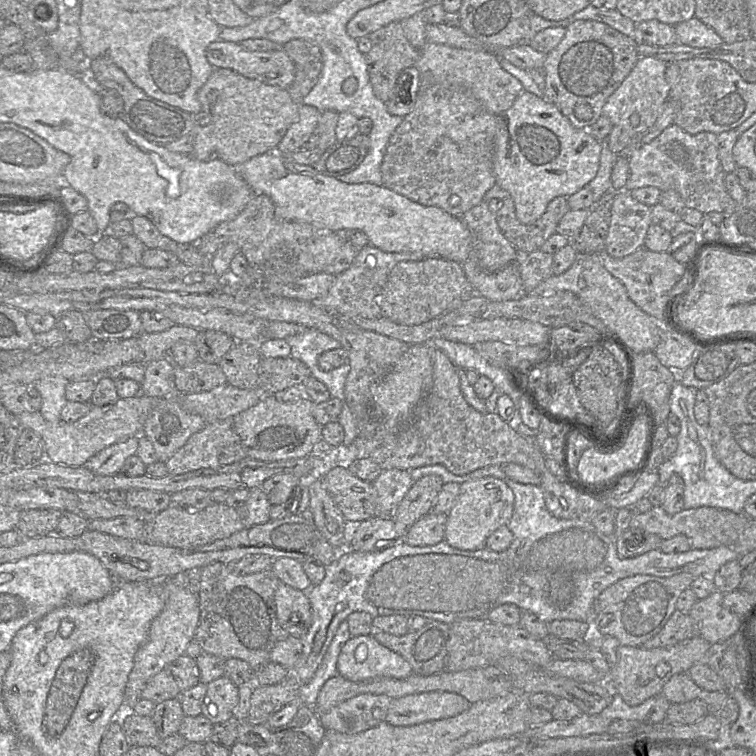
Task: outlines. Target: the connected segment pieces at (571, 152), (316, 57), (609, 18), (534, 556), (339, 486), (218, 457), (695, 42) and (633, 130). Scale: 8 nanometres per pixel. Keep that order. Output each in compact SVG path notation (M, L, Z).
M524 90L513 105L497 117L493 155L496 184L510 194L521 223L534 223L544 214L552 199L571 196L596 176L602 143L588 129L575 128L545 98Z
M293 39L282 49L293 61L295 78L287 88L293 101L302 103L303 98L316 85L322 71L322 53L318 45L303 39Z
M590 4L583 10L572 15L572 23L576 20L593 20L605 23L633 39L637 45L644 44L642 34L637 29L636 24L623 16L617 9L598 9Z
M440 464L435 465L428 465L422 466L415 469L410 470L410 473L415 480L426 476L426 475L437 475L439 476L444 483L449 482L457 482L462 484L463 482L483 478L483 477L495 477L498 479L503 480L512 490L514 493L514 508L512 512L512 516L507 523L508 528L513 534L513 540L510 546L503 552L495 552L486 547L478 549L478 550L460 550L451 546L445 539L435 545L430 546L412 546L406 543L405 541L401 540L400 542L387 547L383 550L374 551L374 552L359 552L349 549L344 549L339 552L337 558L328 566L326 566L326 572L324 579L317 585L310 585L306 590L301 590L309 598L312 614L313 614L313 621L311 624L310 629L306 633L306 635L301 639L303 643L303 651L296 662L294 667L292 668L291 674L296 676L296 678L300 681L301 684L305 684L310 681L310 679L315 674L317 668L322 662L324 655L326 654L328 647L330 646L332 639L334 638L339 625L347 619L347 617L356 611L364 611L369 613L372 617L377 616L389 616L389 615L404 615L404 616L411 616L417 615L421 617L425 617L428 620L432 621L440 621L444 623L452 623L459 619L464 618L486 618L487 614L491 609L494 607L504 604L510 603L516 605L520 610L527 610L534 613L540 620L545 623L549 623L553 620L578 620L583 622L590 622L591 618L591 609L595 599L599 596L599 594L605 590L608 586L612 585L613 583L617 582L620 579L638 575L638 574L645 574L645 575L653 575L657 577L671 577L676 574L680 573L688 573L692 575L694 578L713 578L717 571L727 562L738 560L739 554L734 549L728 548L726 546L720 546L711 549L694 549L691 548L687 552L682 553L664 553L660 549L650 550L644 554L637 555L631 558L620 558L617 554L615 541L613 536L607 536L599 532L595 526L589 520L580 520L580 519L560 519L553 516L546 508L543 490L540 488L540 485L533 485L533 484L522 484L516 482L509 477L506 476L505 472L502 469L502 466L499 465L491 465L486 466L484 468L479 468L473 472L464 475L456 475L450 472L446 467Z
M336 466L317 475L350 525L374 517L376 490L372 482L360 479L347 466Z
M231 420L206 423L203 429L194 433L188 441L165 462L169 475L180 475L199 469L214 469L231 465L247 457L240 437L233 429Z
M695 16L676 24L677 41L694 48L714 48L723 43L722 38L709 26Z
M640 57L622 84L611 94L602 108L602 115L613 125L624 128L631 139L654 125L669 98L670 85L666 80L667 63L654 57Z

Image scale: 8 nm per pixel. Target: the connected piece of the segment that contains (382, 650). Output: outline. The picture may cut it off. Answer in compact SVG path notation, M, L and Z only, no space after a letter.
M369 634L351 637L344 644L338 657L337 672L351 681L375 677L404 679L413 673L413 668L404 657Z

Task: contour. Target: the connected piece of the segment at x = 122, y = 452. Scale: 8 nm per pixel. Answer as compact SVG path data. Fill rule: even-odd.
M139 436L112 444L91 457L83 466L98 475L120 473L125 460L135 455L139 445Z

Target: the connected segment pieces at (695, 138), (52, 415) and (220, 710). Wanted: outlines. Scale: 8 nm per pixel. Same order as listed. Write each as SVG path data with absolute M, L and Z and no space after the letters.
M676 124L666 128L658 137L634 151L628 159L629 178L623 191L643 187L656 187L661 192L675 190L682 197L685 206L700 211L722 213L725 217L739 207L725 187L725 171L717 155L717 135L700 132L691 135Z
M49 377L34 384L42 398L39 412L51 423L60 421L61 410L67 403L65 396L67 383L68 380L63 377Z
M221 676L207 684L202 701L201 714L213 724L234 719L234 709L238 704L239 686L226 676Z

